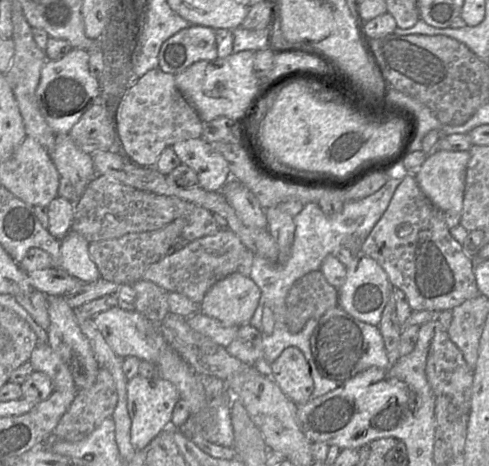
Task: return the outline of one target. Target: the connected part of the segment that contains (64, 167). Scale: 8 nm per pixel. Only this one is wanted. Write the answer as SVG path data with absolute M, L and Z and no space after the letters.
M68 133L56 135L54 149L50 153L53 163L61 178L67 178L74 185L76 197L85 191L94 177L91 154L76 146Z

